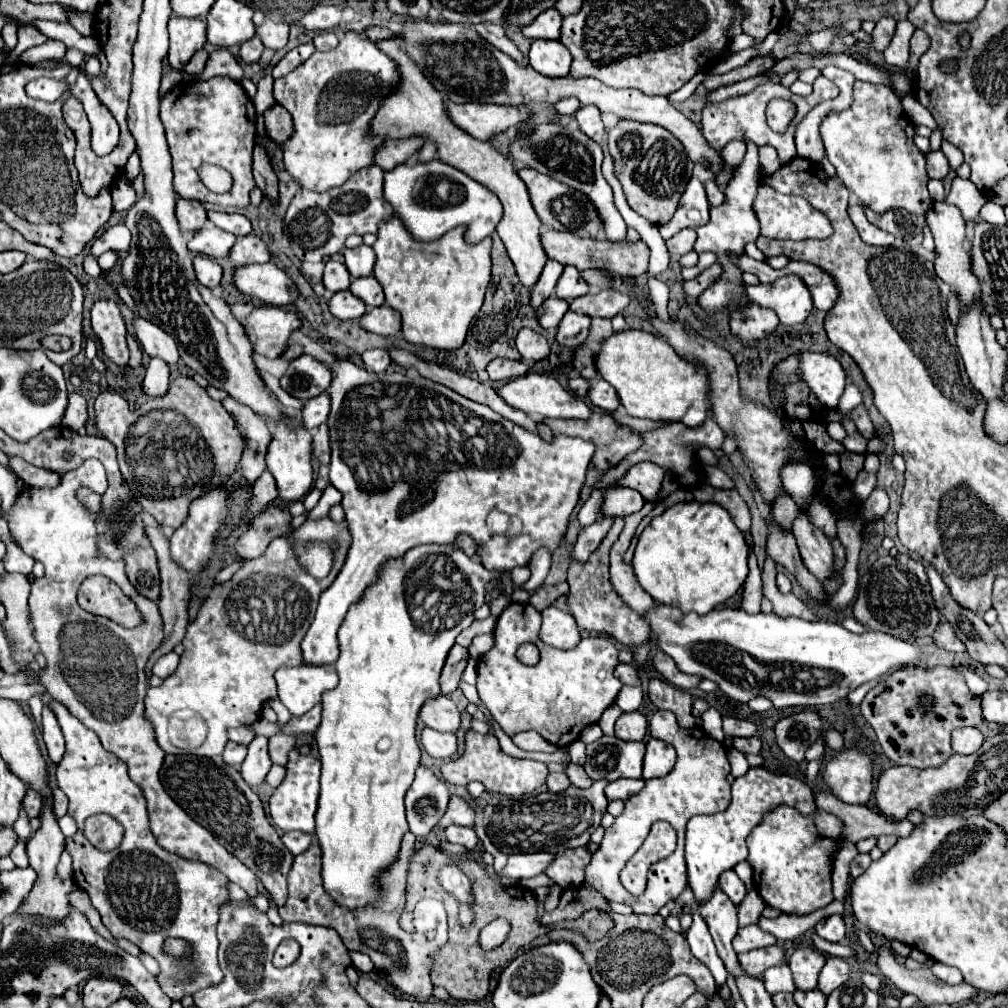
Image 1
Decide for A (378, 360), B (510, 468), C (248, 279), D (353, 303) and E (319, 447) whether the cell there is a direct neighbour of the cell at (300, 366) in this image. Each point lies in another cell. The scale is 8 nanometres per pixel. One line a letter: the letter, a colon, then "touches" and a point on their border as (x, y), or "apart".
A: apart
B: touches (332, 377)
C: apart
D: apart
E: apart

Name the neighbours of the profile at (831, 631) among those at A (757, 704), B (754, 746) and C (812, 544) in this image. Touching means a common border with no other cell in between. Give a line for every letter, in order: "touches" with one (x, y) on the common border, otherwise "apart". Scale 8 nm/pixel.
A: touches (765, 697)
B: apart
C: apart

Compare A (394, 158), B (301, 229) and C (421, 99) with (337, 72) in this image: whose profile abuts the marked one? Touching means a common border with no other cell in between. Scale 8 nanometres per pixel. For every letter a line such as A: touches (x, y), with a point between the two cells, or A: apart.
A: touches (374, 151)
B: touches (351, 176)
C: touches (386, 95)

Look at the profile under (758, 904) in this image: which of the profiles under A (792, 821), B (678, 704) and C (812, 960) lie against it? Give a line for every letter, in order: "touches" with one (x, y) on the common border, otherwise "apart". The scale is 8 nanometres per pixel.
A: touches (760, 896)
B: apart
C: apart

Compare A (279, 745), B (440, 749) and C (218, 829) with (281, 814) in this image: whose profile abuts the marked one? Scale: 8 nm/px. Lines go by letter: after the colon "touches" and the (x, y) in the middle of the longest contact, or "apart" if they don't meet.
A: touches (288, 753)
B: apart
C: touches (273, 824)

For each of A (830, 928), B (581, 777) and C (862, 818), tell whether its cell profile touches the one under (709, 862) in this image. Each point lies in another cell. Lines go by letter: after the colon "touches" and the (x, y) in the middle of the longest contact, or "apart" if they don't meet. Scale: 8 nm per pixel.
A: apart
B: apart
C: touches (815, 800)

